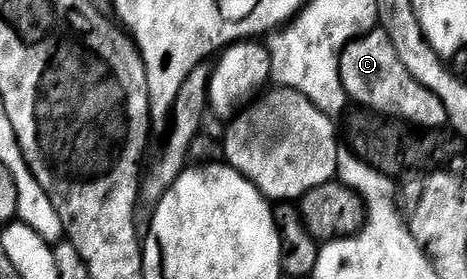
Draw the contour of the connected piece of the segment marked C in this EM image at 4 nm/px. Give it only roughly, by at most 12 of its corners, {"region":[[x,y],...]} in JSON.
{"region":[[382,29],[347,44],[339,76],[368,112],[443,129],[437,94],[415,81]]}

